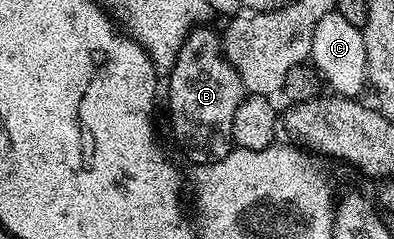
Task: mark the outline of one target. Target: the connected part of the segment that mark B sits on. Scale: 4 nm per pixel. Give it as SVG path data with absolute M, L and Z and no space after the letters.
M204 27L193 28L192 32L188 34L188 37L182 43L182 47L178 51L176 56L176 63L172 66L168 77L168 117L172 120L172 133L176 136L176 141L180 144L180 149L193 161L193 166L203 167L206 165L212 165L216 161L226 159L226 155L231 153L234 146L232 143L232 128L234 127L234 111L238 111L238 107L244 101L246 96L246 90L244 87L244 78L238 75L238 71L232 65L232 62L228 60L224 52L224 43L219 32L215 33L212 29L200 29Z

